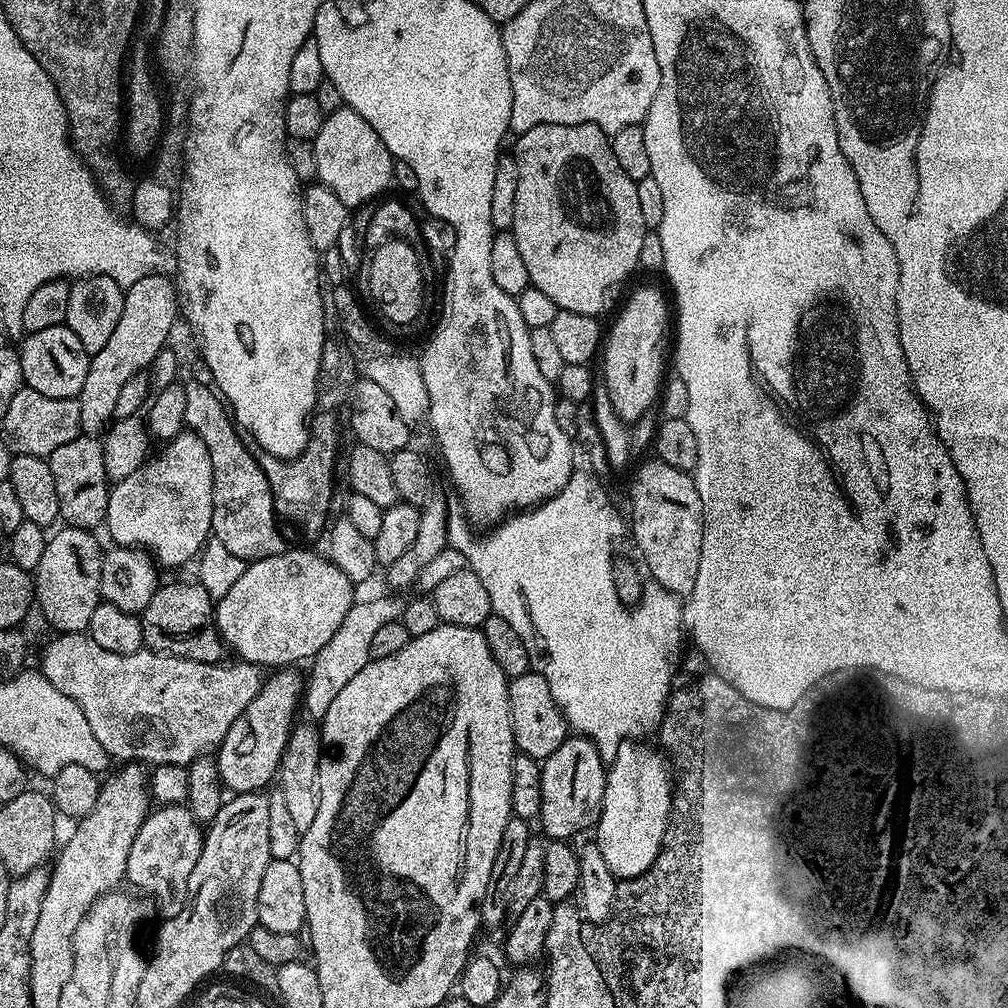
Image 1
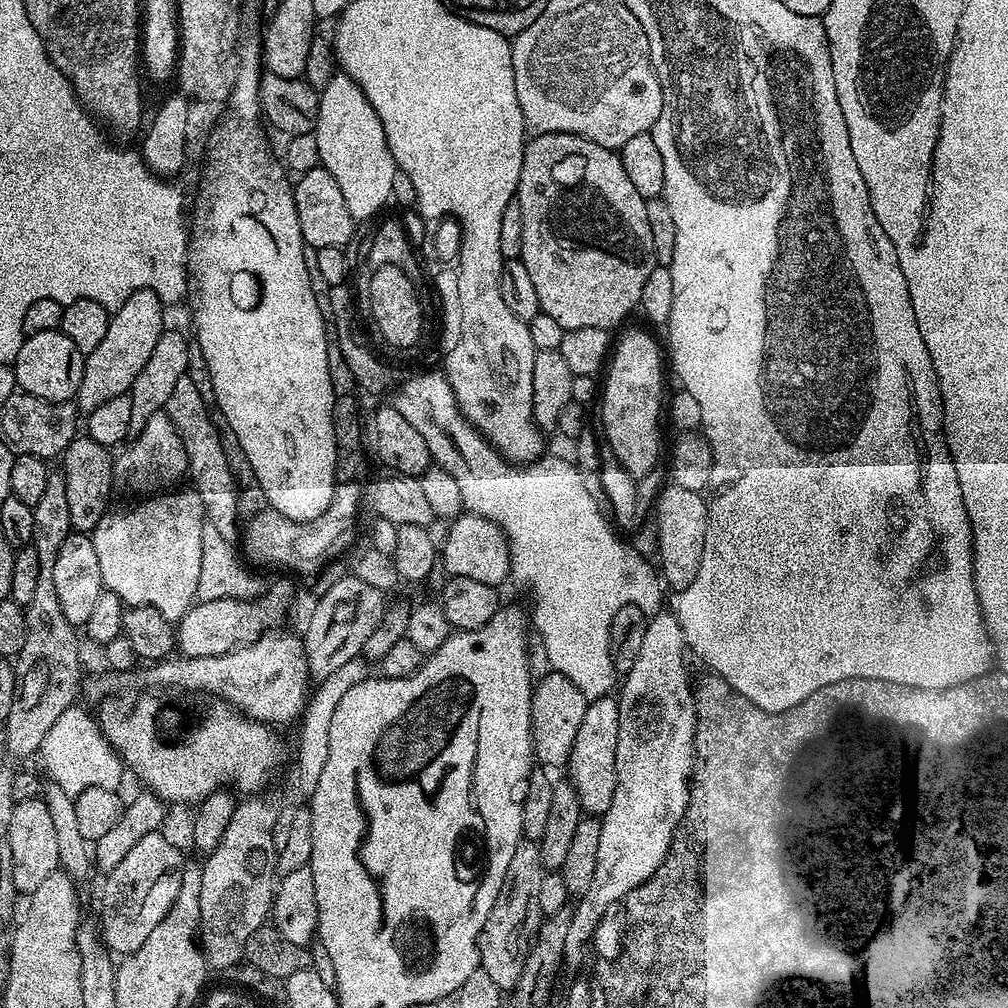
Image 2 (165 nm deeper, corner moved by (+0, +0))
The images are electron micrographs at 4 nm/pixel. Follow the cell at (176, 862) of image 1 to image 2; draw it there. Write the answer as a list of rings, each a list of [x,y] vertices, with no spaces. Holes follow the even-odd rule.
[[[155,832],[146,834],[146,838],[139,840],[130,849],[130,854],[126,854],[126,858],[122,858],[122,862],[118,862],[118,866],[114,866],[114,870],[107,873],[105,880],[108,881],[104,884],[104,897],[100,900],[98,919],[100,935],[108,951],[123,958],[138,950],[138,946],[142,946],[142,942],[150,938],[154,926],[158,926],[158,922],[166,918],[170,906],[174,906],[174,898],[178,898],[178,886],[182,886],[185,859],[185,853],[181,849],[173,846],[160,832]]]

